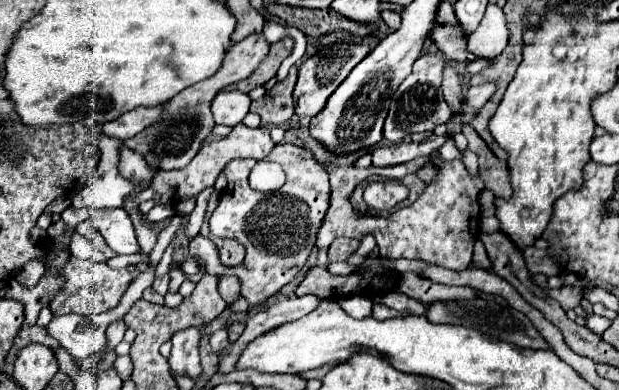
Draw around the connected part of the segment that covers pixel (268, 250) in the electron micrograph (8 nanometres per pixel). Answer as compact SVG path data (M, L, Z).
M279 143L269 153L269 157L265 157L265 161L273 161L283 167L287 181L277 193L291 195L291 197L269 197L271 193L251 189L247 183L247 177L257 161L233 159L223 169L229 185L225 193L221 193L217 209L209 217L209 227L213 235L223 239L235 239L245 247L247 255L243 263L235 267L221 265L217 247L207 237L197 235L189 243L191 257L203 265L205 273L215 277L219 275L239 277L241 293L251 307L267 301L297 277L299 269L305 265L311 249L315 247L317 231L325 219L329 201L331 201L329 177L325 169L315 161L309 149L291 143Z

